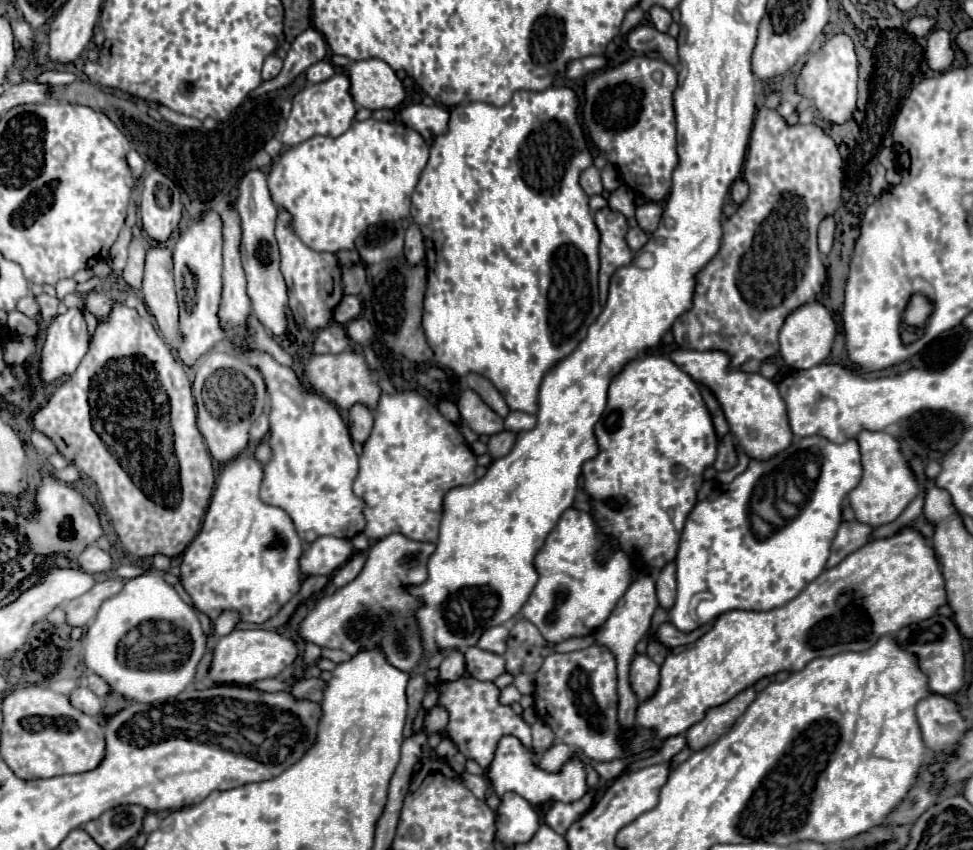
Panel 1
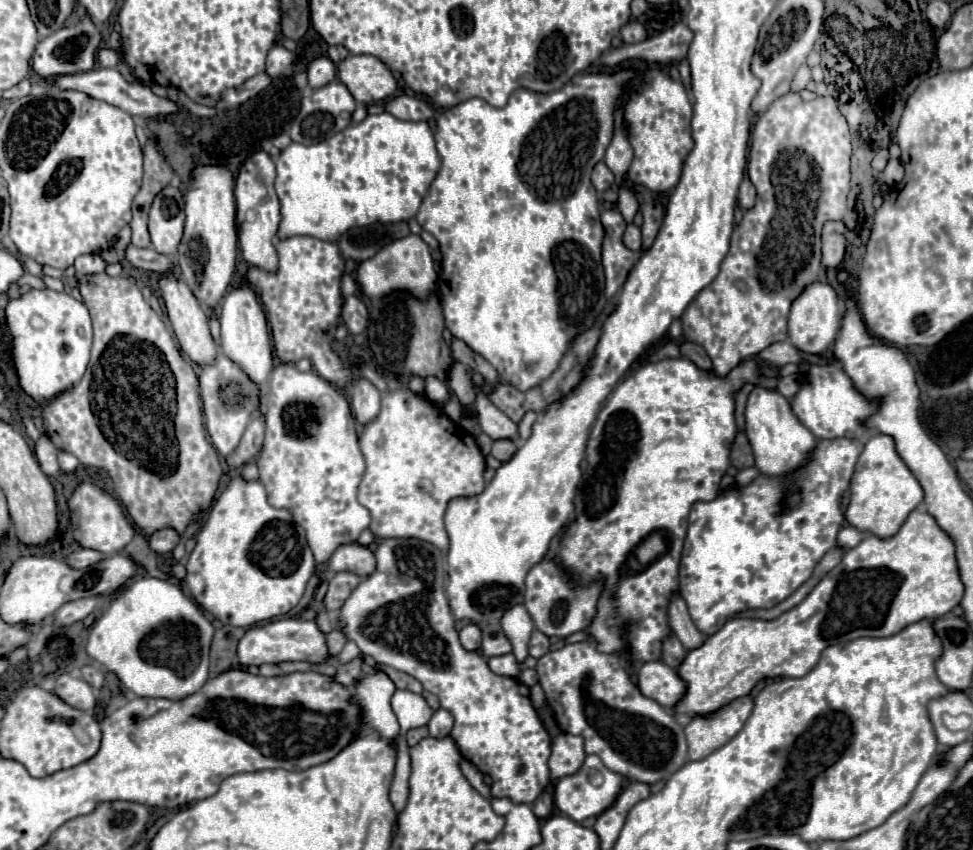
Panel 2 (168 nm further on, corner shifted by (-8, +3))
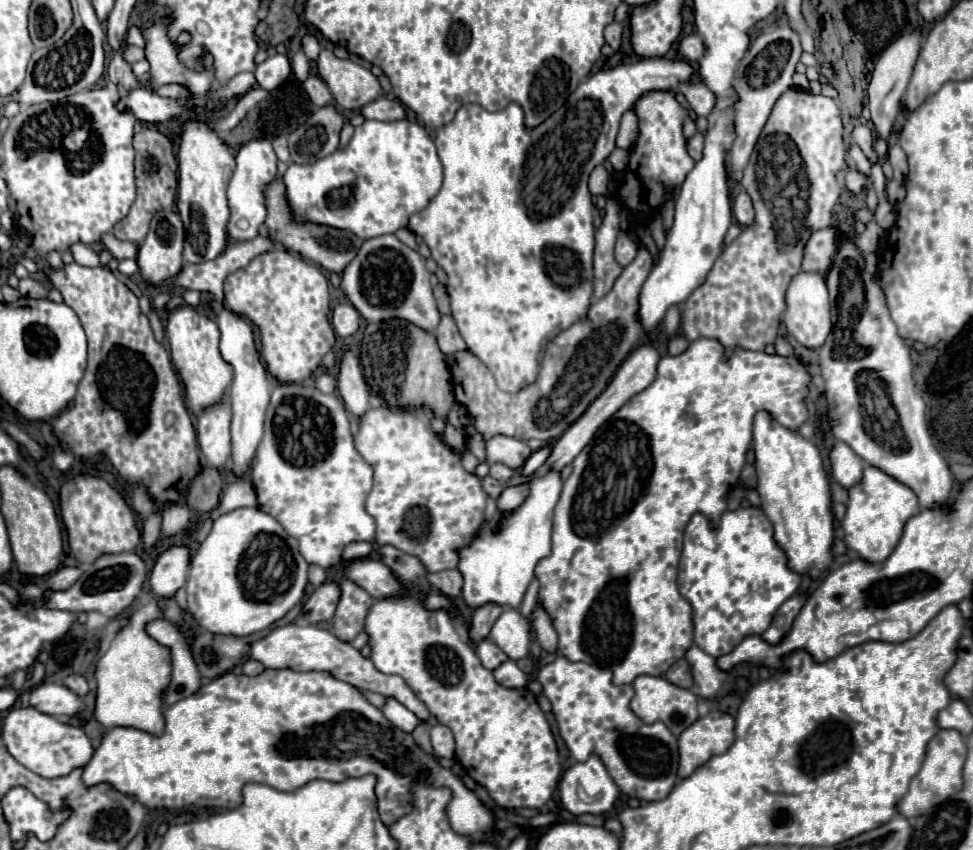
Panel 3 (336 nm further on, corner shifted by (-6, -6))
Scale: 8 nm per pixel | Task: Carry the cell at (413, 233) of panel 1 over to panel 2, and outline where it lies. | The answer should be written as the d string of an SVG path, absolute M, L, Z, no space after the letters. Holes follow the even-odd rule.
M409 234L407 238L401 238L399 242L393 242L391 246L383 246L375 258L369 258L367 262L361 262L357 268L357 280L361 284L361 290L365 296L385 296L393 290L411 290L417 298L425 298L429 292L435 290L437 272L433 268L433 258L429 246L421 240L417 234Z

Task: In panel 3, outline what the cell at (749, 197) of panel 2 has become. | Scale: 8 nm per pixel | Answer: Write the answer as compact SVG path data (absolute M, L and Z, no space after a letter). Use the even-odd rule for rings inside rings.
M741 191L741 193L735 197L735 201L733 201L733 215L735 215L735 219L739 221L741 227L747 227L747 225L753 223L755 211L753 211L751 199L749 199L749 195L747 195L745 191Z

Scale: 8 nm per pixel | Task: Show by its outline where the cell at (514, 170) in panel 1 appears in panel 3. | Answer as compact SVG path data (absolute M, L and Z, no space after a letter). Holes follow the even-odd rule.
M685 59L637 61L637 63L629 63L629 65L619 65L619 67L613 67L613 69L607 69L607 71L599 71L599 73L589 75L589 79L583 79L579 83L577 91L573 91L573 95L567 99L567 105L561 107L561 111L555 111L545 123L541 123L541 127L535 127L533 131L529 131L525 127L523 111L521 111L521 107L517 107L517 103L511 103L505 109L495 111L495 113L483 109L481 105L467 103L457 111L457 115L455 115L455 119L451 123L447 123L445 127L441 127L437 131L435 145L437 145L439 159L443 163L443 185L441 185L441 191L431 199L431 203L423 211L413 213L409 217L409 229L427 243L427 247L431 251L431 257L447 273L447 293L451 297L451 315L457 321L459 333L465 339L467 349L473 355L477 355L489 367L489 371L495 375L499 389L513 393L513 391L519 391L521 387L533 383L533 379L537 379L537 371L541 369L541 359L543 359L545 345L555 335L559 335L559 331L565 331L565 327L571 327L577 319L581 319L581 315L585 315L585 311L591 305L595 239L593 239L593 203L591 203L591 193L587 189L587 179L589 179L589 173L599 163L603 163L609 157L609 153L615 149L615 137L617 137L621 115L645 91L649 91L649 89L669 89L669 87L677 89L681 83L691 81L693 75L695 75L695 67Z

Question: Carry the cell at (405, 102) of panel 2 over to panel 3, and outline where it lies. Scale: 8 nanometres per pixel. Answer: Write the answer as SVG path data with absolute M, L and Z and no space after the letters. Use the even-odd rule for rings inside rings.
M379 97L371 103L367 103L365 107L361 107L361 115L365 119L375 119L375 121L397 121L397 119L405 117L405 111L399 101Z

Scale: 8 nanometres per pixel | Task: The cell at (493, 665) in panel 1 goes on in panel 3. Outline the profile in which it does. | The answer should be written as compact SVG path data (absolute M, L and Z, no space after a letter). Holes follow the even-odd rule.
M515 661L501 663L501 667L497 667L497 671L493 671L493 675L495 675L497 683L501 683L503 687L509 687L509 689L523 689L527 685L527 677L515 665Z

